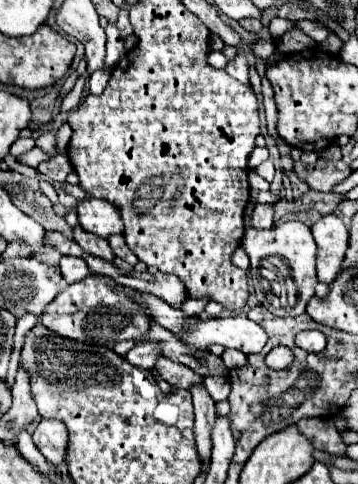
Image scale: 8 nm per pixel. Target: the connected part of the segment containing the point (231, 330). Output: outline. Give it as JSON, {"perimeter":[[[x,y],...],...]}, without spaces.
{"perimeter":[[[236,314],[214,320],[192,318],[190,322],[186,322],[186,334],[180,340],[204,350],[210,344],[219,344],[240,350],[244,354],[258,354],[264,348],[268,336],[256,322],[252,322],[244,314]]]}

